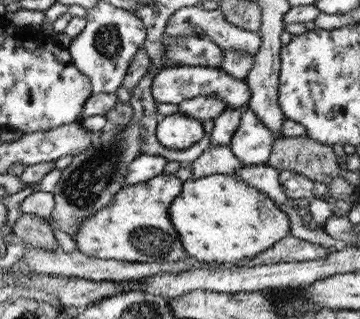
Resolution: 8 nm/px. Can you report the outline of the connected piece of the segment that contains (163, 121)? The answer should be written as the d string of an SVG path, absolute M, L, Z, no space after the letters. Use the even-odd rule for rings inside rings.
M178 112L159 117L155 128L156 141L172 150L186 149L203 135L201 122Z

